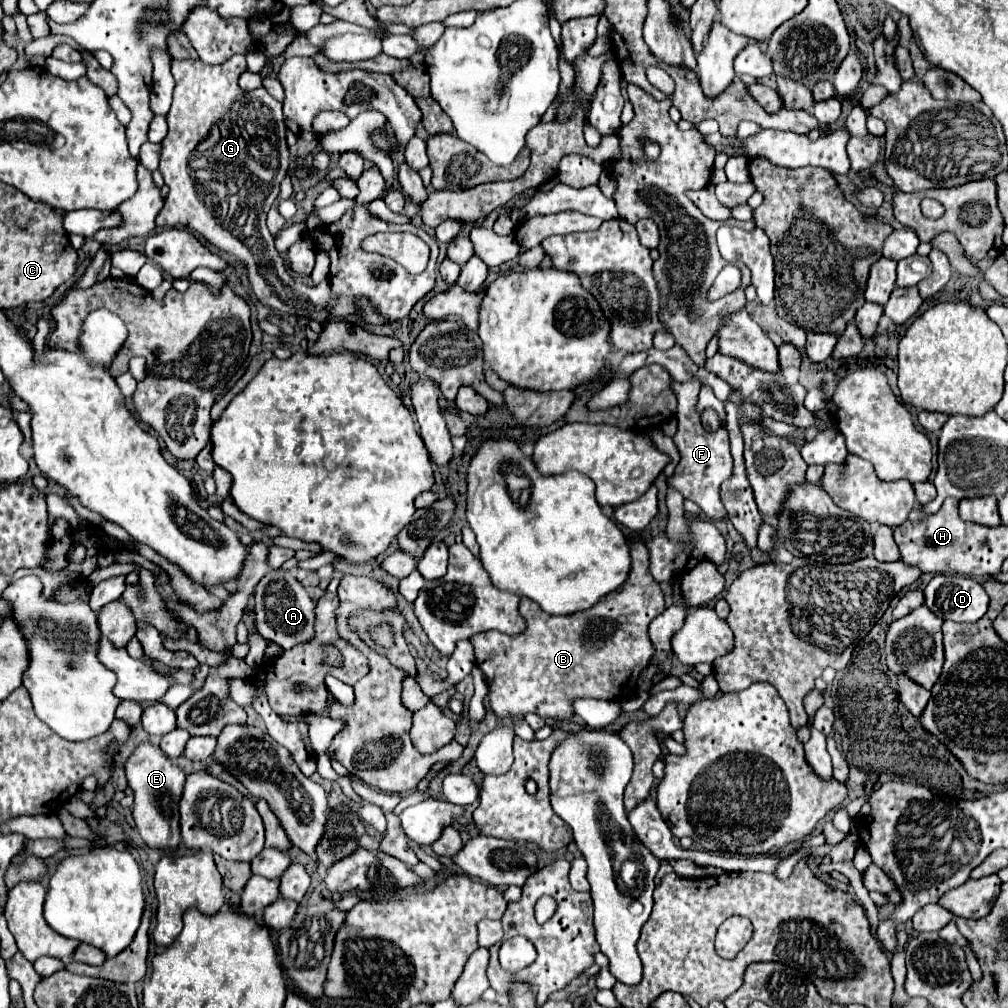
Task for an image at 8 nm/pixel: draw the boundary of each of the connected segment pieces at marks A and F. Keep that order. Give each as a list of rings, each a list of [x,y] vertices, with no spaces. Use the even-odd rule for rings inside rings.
[[[269,570],[255,586],[255,616],[257,630],[265,640],[277,642],[283,650],[291,650],[297,644],[315,638],[315,602],[307,590],[285,570]]]
[[[691,378],[689,382],[671,382],[671,390],[677,398],[677,422],[679,422],[679,430],[673,438],[673,442],[677,444],[679,452],[681,452],[681,460],[675,468],[675,474],[673,478],[669,480],[669,484],[679,490],[685,498],[693,500],[695,504],[701,506],[703,514],[711,520],[721,520],[725,518],[725,508],[721,504],[721,498],[719,498],[719,486],[721,482],[725,482],[729,476],[731,476],[731,470],[733,470],[733,458],[731,458],[731,452],[729,452],[729,438],[727,438],[727,430],[725,428],[719,428],[715,432],[709,432],[701,426],[701,420],[695,410],[697,406],[697,394],[699,394],[699,380],[697,378]]]

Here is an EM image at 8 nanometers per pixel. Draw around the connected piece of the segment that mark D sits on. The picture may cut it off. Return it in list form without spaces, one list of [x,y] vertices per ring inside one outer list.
[[[937,574],[925,586],[925,606],[941,620],[977,622],[985,616],[989,596],[983,586],[967,576]]]

